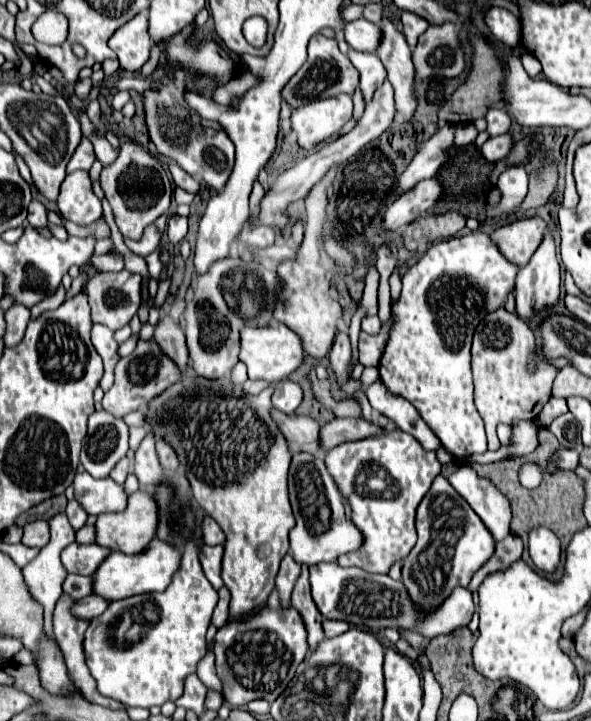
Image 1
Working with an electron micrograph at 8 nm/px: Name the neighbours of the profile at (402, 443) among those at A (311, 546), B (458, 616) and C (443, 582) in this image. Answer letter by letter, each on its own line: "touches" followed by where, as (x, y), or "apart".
A: touches (360, 545)
B: touches (360, 567)
C: touches (415, 518)

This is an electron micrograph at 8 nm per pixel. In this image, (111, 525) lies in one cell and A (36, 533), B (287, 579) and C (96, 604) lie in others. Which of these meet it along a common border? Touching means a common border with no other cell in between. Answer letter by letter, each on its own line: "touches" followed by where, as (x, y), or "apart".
A: apart
B: apart
C: apart

